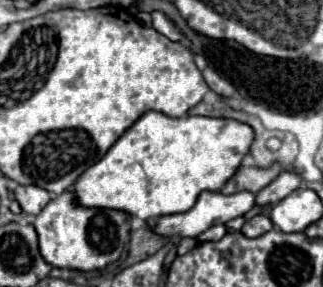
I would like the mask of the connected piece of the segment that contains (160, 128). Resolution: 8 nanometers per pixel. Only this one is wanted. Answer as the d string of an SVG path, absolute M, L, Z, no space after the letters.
M145 112L99 162L75 180L75 202L83 208L121 210L141 220L185 212L201 192L221 190L243 160L239 146L245 146L247 154L251 142L253 130L235 120L207 116L169 118L161 112Z

